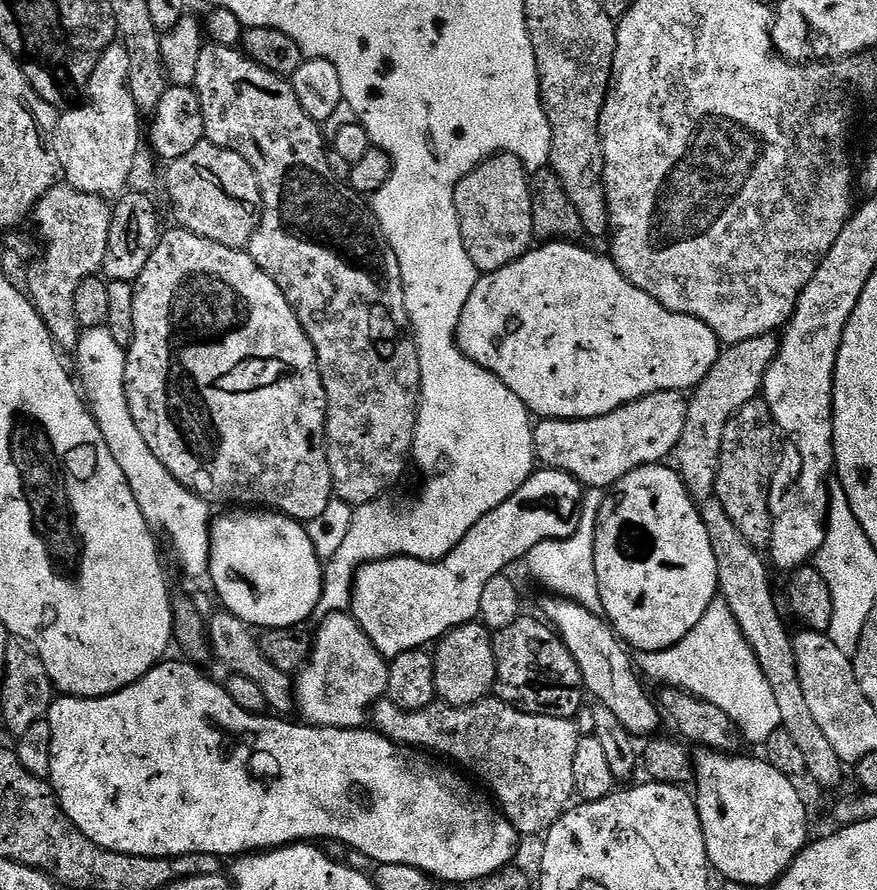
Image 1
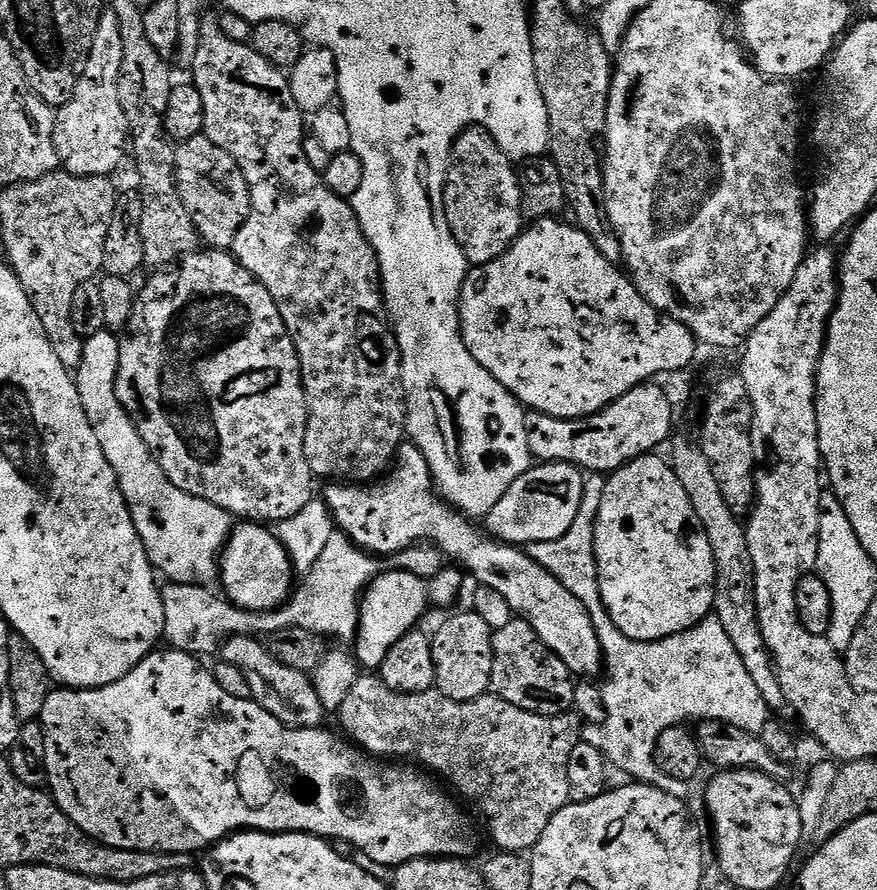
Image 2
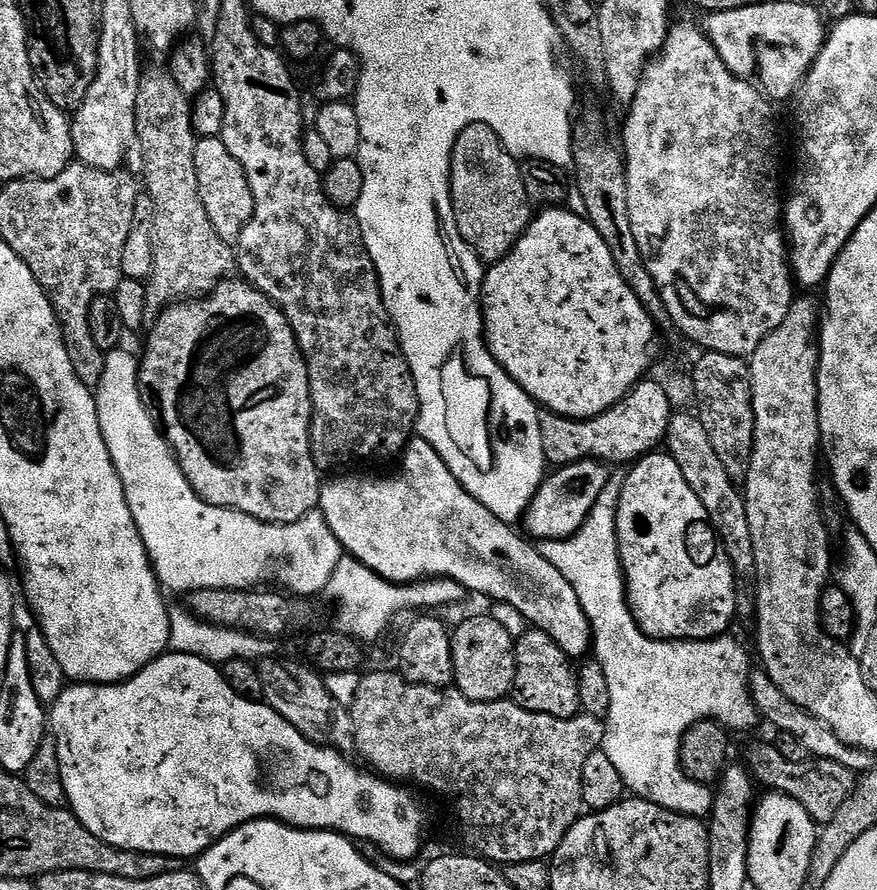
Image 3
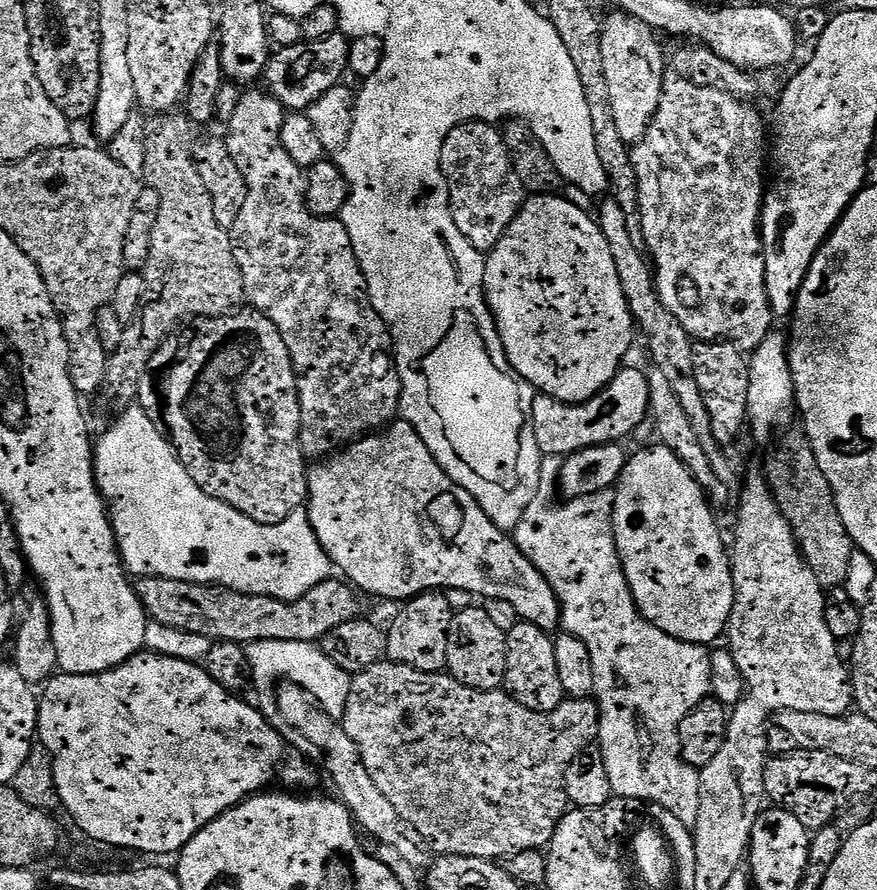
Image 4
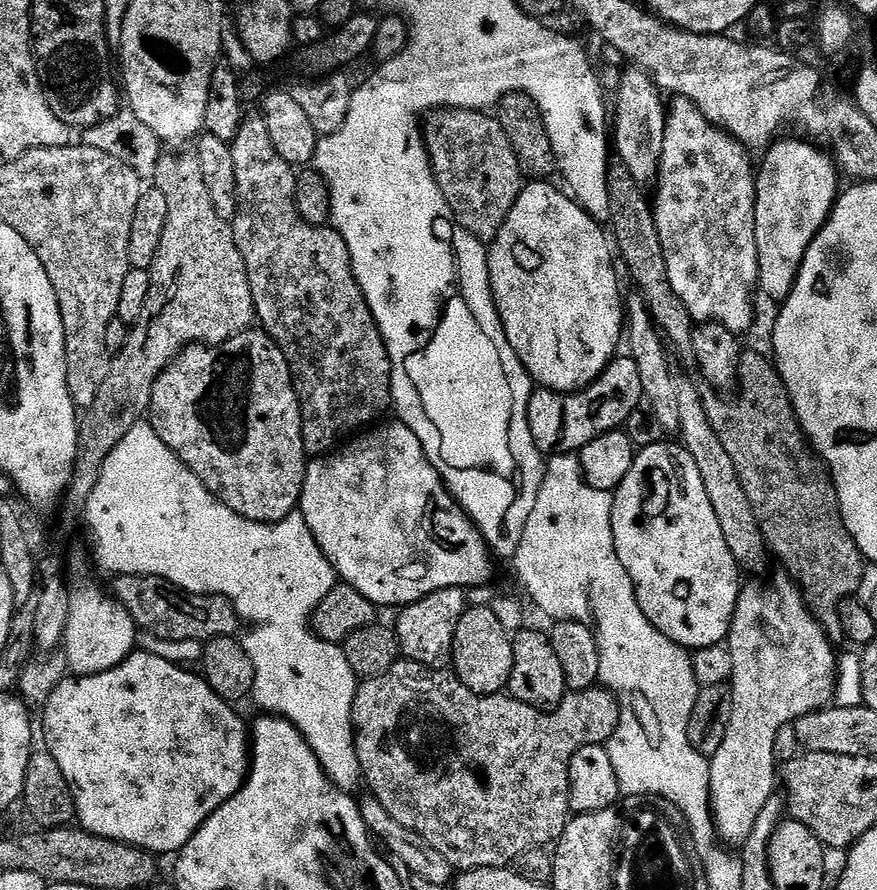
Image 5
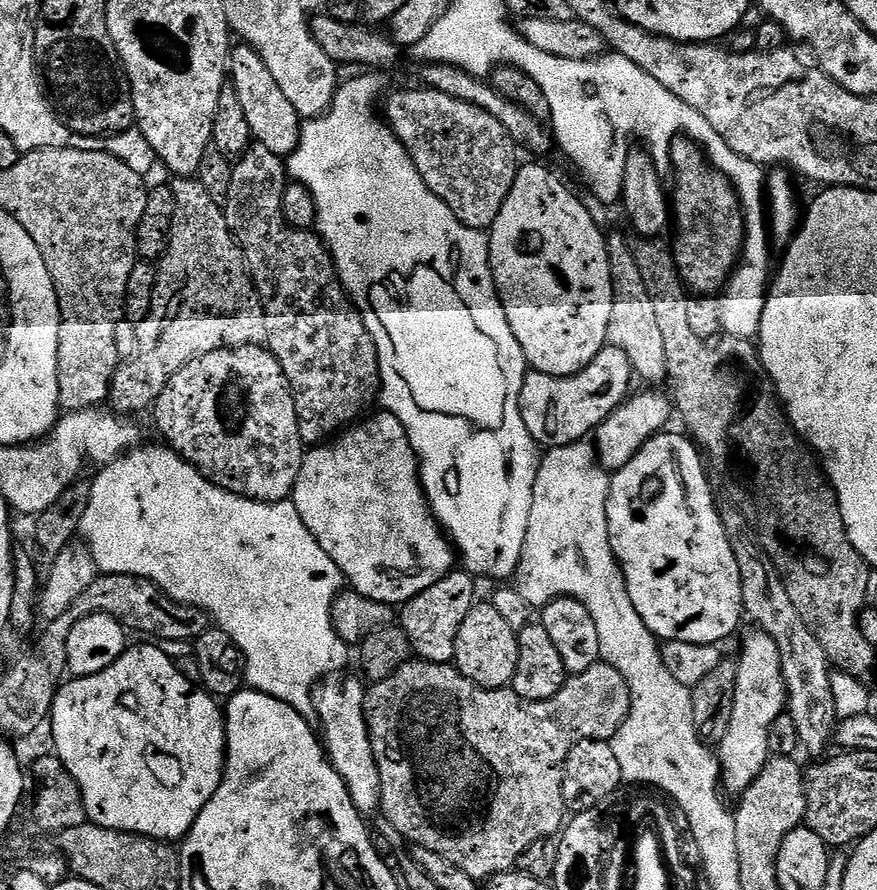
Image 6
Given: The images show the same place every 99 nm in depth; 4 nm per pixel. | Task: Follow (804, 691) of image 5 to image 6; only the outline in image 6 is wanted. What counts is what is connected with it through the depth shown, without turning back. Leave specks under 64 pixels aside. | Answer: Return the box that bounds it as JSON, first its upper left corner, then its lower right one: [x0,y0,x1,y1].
[718,630,786,793]

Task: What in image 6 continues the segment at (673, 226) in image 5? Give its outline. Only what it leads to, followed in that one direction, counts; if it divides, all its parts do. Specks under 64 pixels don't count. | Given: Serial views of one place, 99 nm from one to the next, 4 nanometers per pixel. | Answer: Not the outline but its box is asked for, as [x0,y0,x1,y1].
[670,138,745,297]

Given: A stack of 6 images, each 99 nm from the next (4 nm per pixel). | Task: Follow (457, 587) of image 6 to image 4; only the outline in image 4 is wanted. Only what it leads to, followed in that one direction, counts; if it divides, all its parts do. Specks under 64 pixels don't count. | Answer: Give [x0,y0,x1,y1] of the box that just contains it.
[387,591,454,673]

